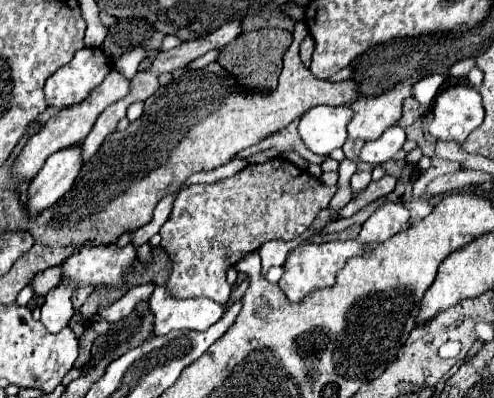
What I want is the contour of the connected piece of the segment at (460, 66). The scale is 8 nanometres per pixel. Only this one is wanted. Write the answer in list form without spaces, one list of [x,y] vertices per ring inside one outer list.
[[[462,59],[462,61],[458,61],[458,63],[454,63],[454,65],[450,67],[448,75],[450,75],[450,77],[466,77],[474,65],[476,65],[474,59]]]

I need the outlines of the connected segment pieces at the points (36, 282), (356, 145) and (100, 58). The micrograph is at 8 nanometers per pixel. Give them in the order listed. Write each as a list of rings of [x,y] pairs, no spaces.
[[[52,267],[48,271],[40,271],[34,275],[30,287],[36,291],[36,295],[46,295],[60,279],[60,267]]]
[[[348,139],[348,141],[344,143],[342,151],[346,153],[346,157],[348,157],[350,161],[356,161],[356,163],[358,163],[358,155],[360,155],[360,149],[362,149],[362,145],[364,145],[364,141],[360,141],[360,139],[356,139],[356,141]]]
[[[98,47],[80,49],[68,65],[46,79],[46,103],[60,109],[80,103],[104,81],[110,67],[112,61]]]

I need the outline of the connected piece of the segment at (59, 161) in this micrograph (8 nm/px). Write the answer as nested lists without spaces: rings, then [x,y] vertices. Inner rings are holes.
[[[80,145],[50,155],[40,175],[36,175],[28,187],[26,215],[36,217],[40,211],[56,203],[72,187],[80,167]]]

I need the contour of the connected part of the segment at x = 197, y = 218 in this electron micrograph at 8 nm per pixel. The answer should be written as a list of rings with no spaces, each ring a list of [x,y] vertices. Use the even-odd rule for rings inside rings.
[[[286,159],[248,165],[240,173],[212,185],[184,187],[174,199],[168,221],[160,229],[160,245],[174,263],[166,285],[168,291],[180,299],[208,297],[224,305],[232,289],[226,283],[226,269],[266,241],[292,241],[302,235],[334,193],[336,187],[324,187],[308,171],[298,169]]]

